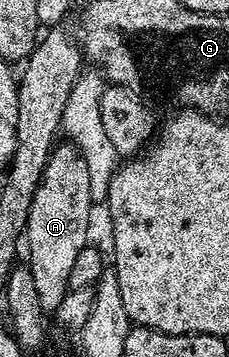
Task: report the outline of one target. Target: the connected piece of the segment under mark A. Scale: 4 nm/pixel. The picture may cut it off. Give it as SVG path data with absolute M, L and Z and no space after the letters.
M72 143L58 144L49 154L49 162L41 176L39 187L31 199L31 211L25 224L24 244L29 244L29 258L27 264L31 271L31 279L35 279L35 287L39 290L41 307L46 313L55 313L69 293L71 271L75 267L75 259L79 251L83 251L89 244L89 216L93 213L95 195L91 191L91 171L87 171L87 163L83 155Z

